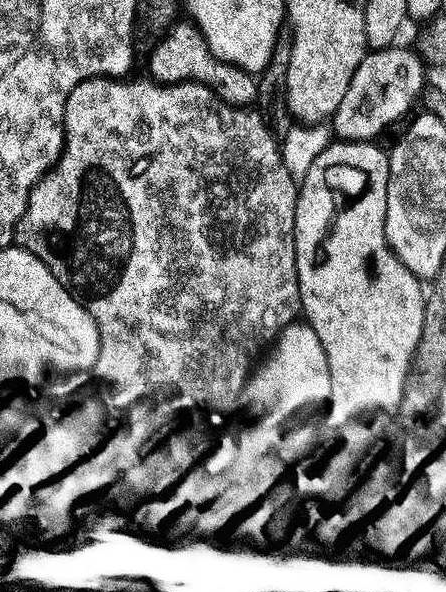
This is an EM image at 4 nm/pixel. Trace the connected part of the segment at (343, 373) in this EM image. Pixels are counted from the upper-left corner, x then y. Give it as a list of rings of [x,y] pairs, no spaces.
[[[343,141],[330,144],[329,148],[319,155],[315,165],[305,181],[299,185],[297,199],[297,270],[299,271],[299,287],[301,288],[301,307],[304,320],[319,335],[319,343],[323,343],[323,351],[327,355],[327,363],[331,371],[331,399],[327,410],[328,420],[337,428],[339,436],[345,440],[346,450],[360,455],[377,445],[389,433],[396,417],[402,416],[401,404],[405,398],[405,388],[415,369],[417,348],[421,346],[423,335],[423,319],[425,318],[426,290],[421,278],[416,277],[409,268],[393,253],[387,243],[387,187],[389,186],[390,154],[380,149],[380,144],[363,141]]]

